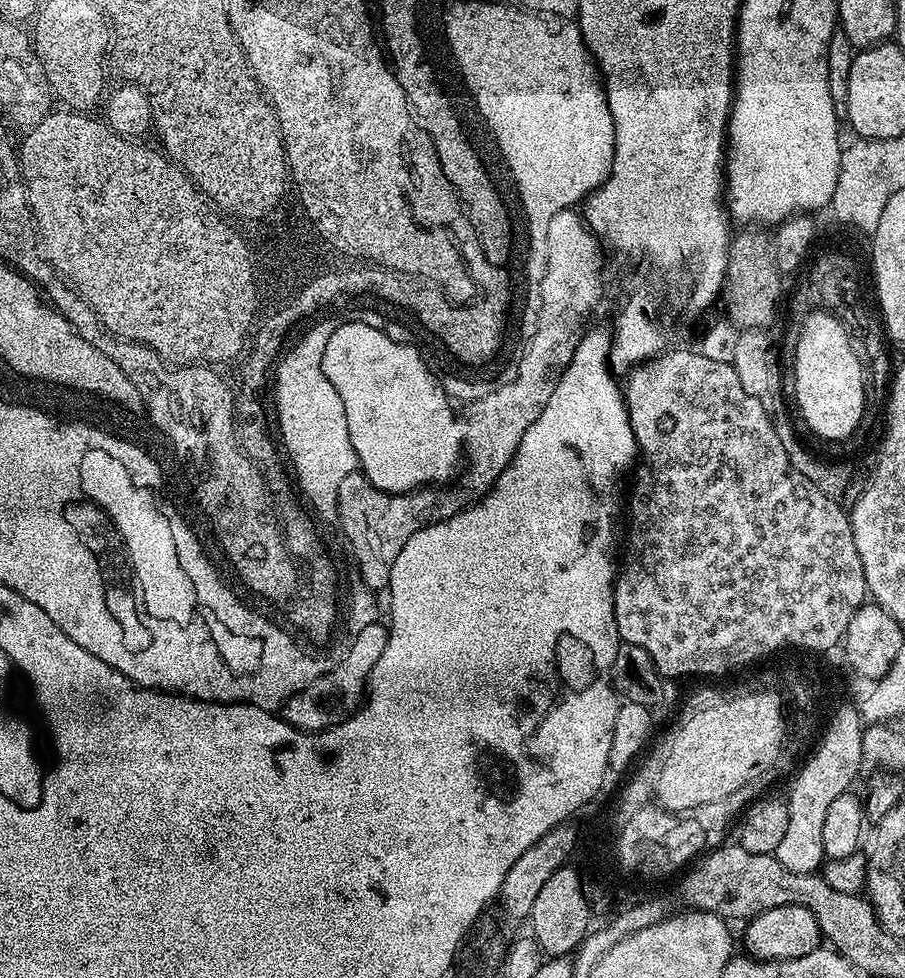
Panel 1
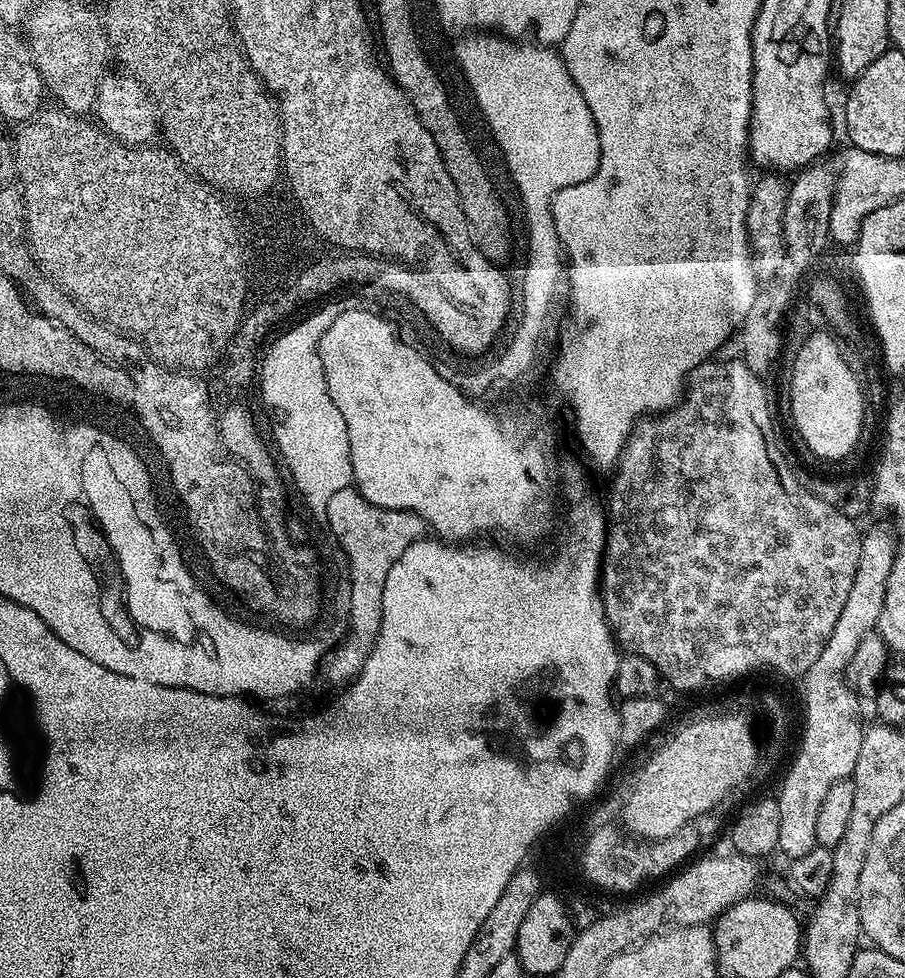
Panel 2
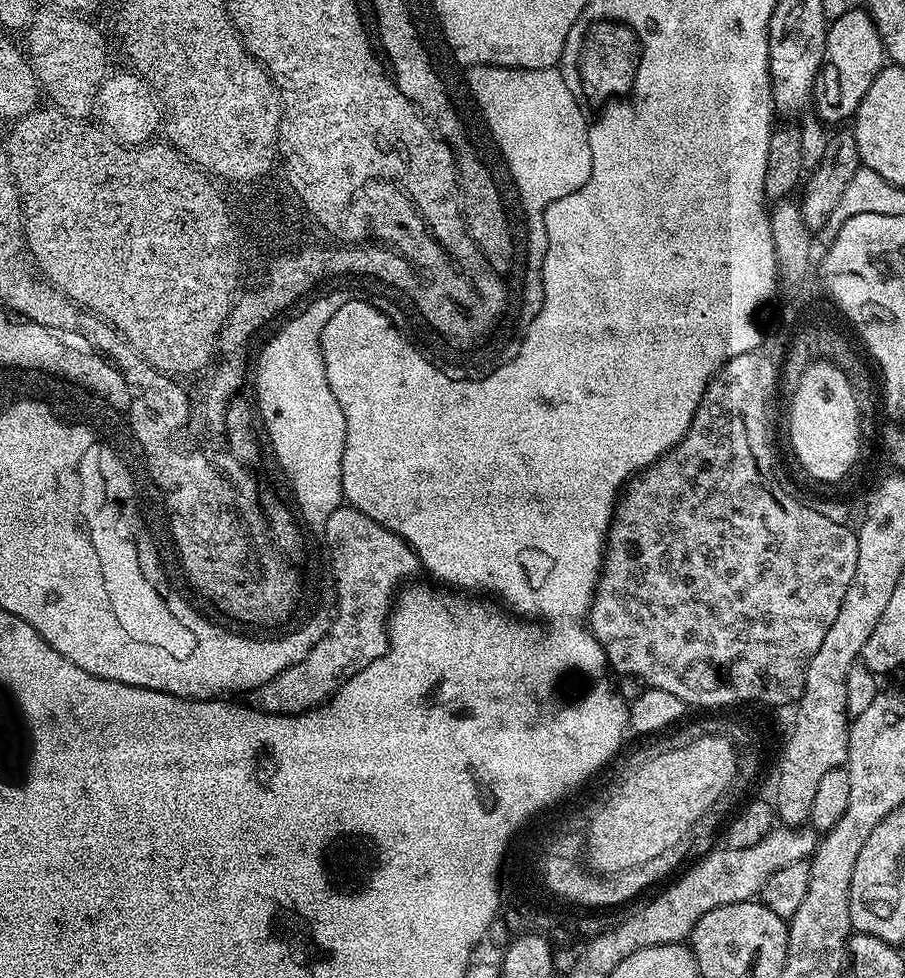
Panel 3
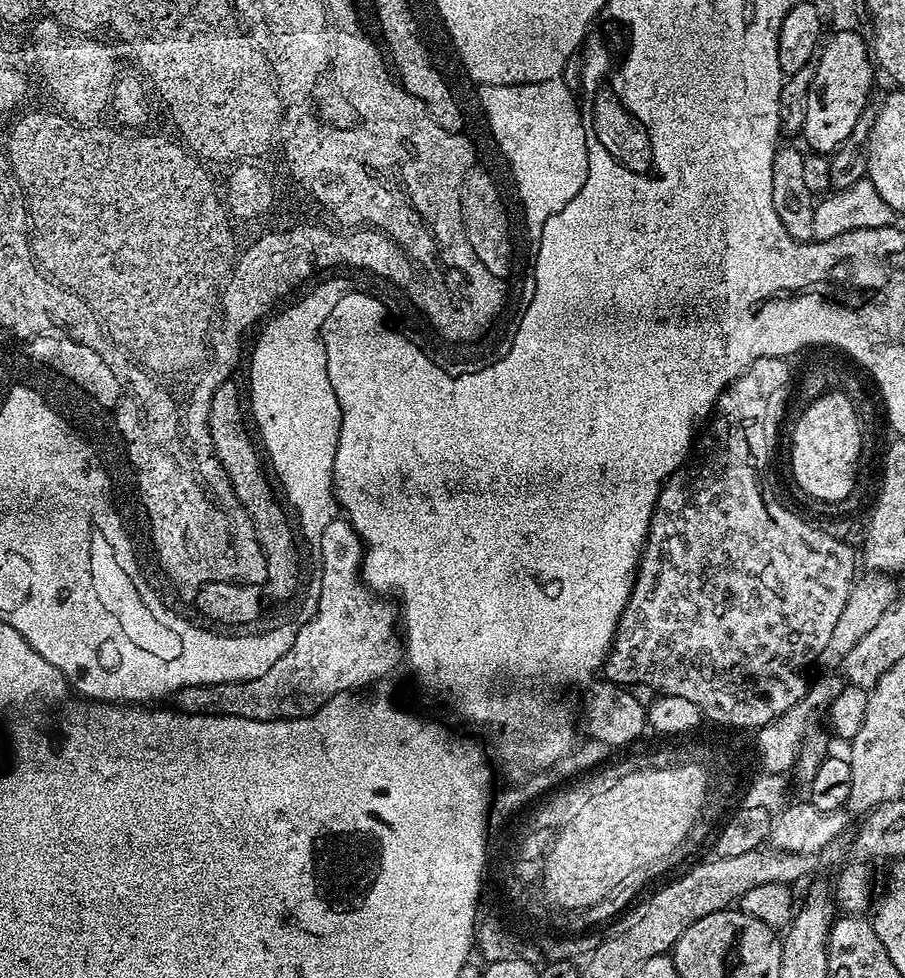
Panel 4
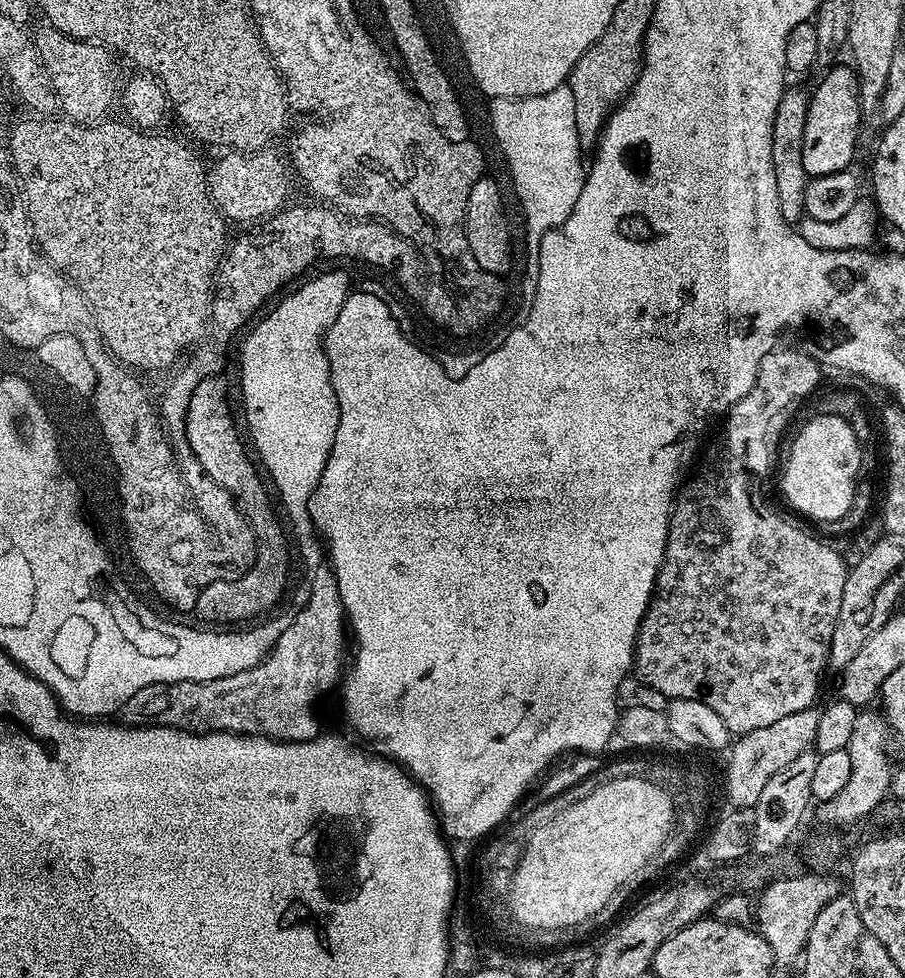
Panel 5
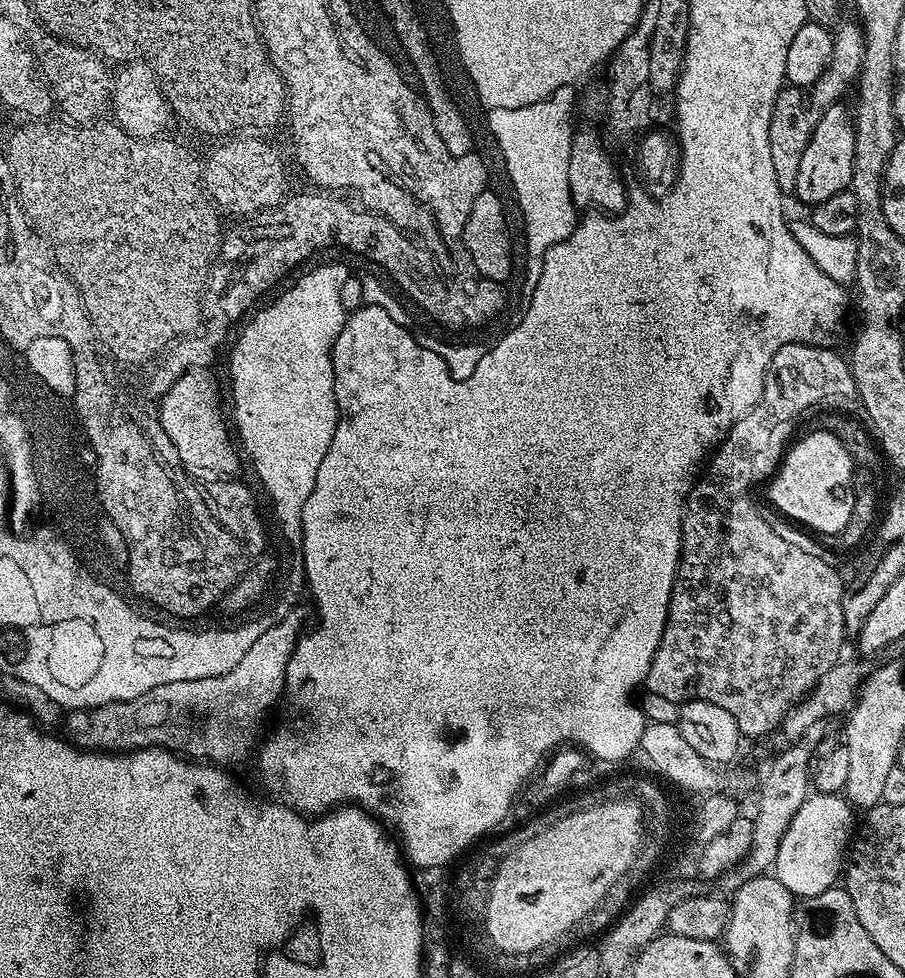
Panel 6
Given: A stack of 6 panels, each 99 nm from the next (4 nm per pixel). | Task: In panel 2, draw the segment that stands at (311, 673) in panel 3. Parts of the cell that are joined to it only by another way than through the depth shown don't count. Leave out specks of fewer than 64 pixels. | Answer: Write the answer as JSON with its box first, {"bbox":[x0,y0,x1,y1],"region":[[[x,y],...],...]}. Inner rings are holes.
{"bbox":[322,486,426,685],"region":[[[352,486],[338,490],[338,494],[333,494],[330,502],[326,502],[326,511],[337,542],[348,560],[350,631],[328,653],[322,664],[322,676],[324,674],[326,679],[343,685],[360,672],[380,632],[382,590],[386,586],[386,574],[390,574],[390,566],[394,566],[394,562],[402,558],[402,550],[406,550],[406,546],[425,539],[426,525],[421,516],[408,512],[404,508],[394,510],[366,502],[366,498],[362,498],[362,494]]]}

